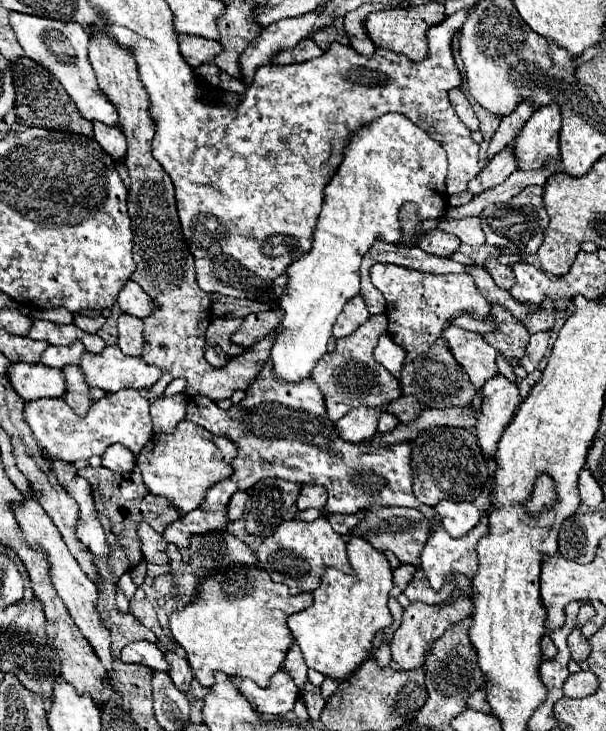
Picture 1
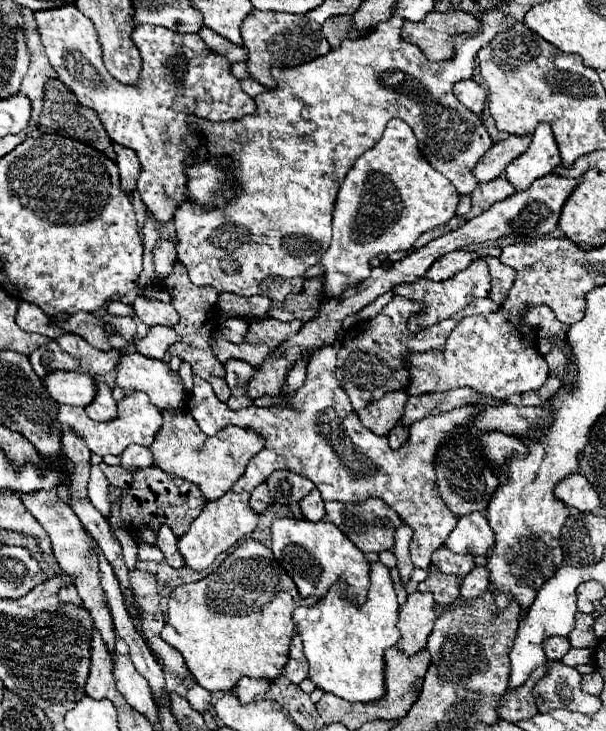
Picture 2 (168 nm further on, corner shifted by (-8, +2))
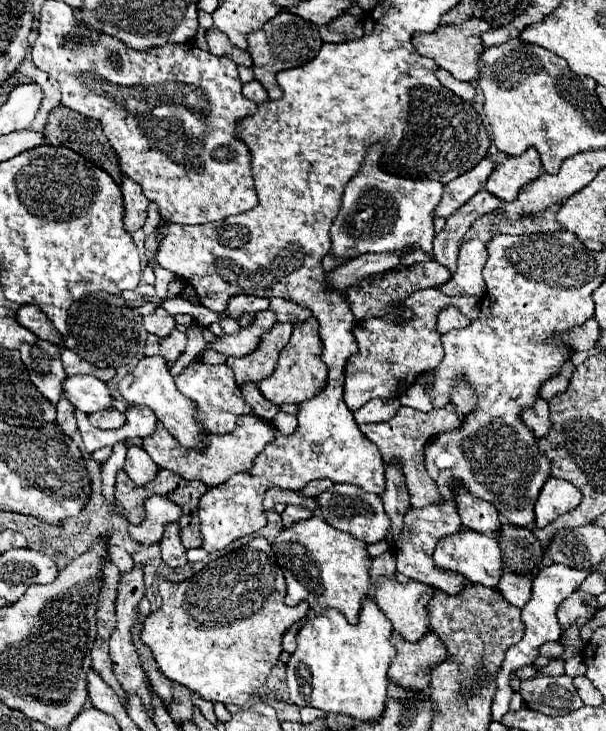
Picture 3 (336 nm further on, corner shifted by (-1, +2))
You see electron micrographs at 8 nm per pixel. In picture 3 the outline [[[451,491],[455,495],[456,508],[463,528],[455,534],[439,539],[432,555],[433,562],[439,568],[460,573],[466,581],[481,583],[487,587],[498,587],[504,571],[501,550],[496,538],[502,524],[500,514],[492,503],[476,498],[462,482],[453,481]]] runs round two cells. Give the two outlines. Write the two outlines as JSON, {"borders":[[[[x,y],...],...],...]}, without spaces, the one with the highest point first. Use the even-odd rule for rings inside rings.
{"borders":[[[[457,480],[451,484],[451,491],[455,495],[456,508],[463,528],[498,536],[502,519],[492,503],[476,498],[476,495]]],[[[461,528],[455,534],[439,539],[432,559],[439,568],[449,570],[449,572],[458,572],[466,581],[481,583],[487,587],[498,587],[504,571],[497,538],[492,533],[480,533],[468,530],[468,528]]]]}

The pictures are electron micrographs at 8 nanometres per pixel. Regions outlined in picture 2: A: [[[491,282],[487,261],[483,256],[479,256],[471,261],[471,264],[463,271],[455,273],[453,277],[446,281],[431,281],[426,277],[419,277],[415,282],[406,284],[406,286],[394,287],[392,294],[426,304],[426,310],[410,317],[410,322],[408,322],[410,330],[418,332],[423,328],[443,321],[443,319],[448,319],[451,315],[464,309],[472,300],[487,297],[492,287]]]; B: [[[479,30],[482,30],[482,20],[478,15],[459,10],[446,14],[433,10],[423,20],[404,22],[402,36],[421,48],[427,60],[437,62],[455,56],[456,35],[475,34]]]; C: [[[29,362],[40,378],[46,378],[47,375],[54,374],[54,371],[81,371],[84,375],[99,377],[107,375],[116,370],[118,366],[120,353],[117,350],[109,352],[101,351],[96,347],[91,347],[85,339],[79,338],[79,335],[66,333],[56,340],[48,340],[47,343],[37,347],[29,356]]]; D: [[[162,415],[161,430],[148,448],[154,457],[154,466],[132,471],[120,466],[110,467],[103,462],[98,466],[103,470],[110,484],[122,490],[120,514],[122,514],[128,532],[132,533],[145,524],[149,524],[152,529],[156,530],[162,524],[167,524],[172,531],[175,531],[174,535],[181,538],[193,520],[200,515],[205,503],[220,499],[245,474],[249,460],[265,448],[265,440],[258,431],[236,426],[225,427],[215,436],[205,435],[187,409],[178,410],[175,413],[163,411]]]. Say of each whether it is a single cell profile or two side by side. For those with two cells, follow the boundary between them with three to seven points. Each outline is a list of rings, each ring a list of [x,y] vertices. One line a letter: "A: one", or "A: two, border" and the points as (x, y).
A: one
B: one
C: two, border (56, 340), (59, 346), (79, 364), (78, 369)
D: two, border (154, 466), (158, 466), (177, 477), (193, 482), (200, 488), (207, 500)

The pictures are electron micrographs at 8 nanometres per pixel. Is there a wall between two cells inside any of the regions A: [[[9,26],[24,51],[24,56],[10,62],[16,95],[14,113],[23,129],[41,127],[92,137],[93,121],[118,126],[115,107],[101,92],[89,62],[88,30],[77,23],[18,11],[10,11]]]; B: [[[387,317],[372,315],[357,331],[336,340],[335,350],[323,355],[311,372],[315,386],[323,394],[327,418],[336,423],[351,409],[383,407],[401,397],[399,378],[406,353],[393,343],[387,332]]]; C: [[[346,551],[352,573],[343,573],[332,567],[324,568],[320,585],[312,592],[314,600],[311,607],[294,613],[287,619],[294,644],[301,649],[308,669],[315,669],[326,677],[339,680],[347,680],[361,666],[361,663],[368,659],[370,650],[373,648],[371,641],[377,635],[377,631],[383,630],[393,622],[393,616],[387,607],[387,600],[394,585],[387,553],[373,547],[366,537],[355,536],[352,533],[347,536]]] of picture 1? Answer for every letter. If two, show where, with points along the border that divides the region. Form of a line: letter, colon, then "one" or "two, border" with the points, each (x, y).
A: two, border (24, 56), (29, 56), (43, 66), (64, 88), (78, 112), (92, 122)
B: two, border (385, 334), (378, 338), (373, 349), (373, 357), (397, 379)
C: one

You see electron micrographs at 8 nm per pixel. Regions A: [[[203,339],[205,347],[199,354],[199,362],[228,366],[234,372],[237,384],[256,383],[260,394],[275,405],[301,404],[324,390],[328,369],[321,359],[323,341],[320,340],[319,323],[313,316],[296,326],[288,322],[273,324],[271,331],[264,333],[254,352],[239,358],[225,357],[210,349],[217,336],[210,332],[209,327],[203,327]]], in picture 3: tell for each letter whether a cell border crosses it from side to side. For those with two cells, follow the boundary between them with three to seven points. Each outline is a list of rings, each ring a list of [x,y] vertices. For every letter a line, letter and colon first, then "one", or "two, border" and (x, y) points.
A: two, border (294, 325), (290, 339), (279, 352), (275, 368), (257, 384)

